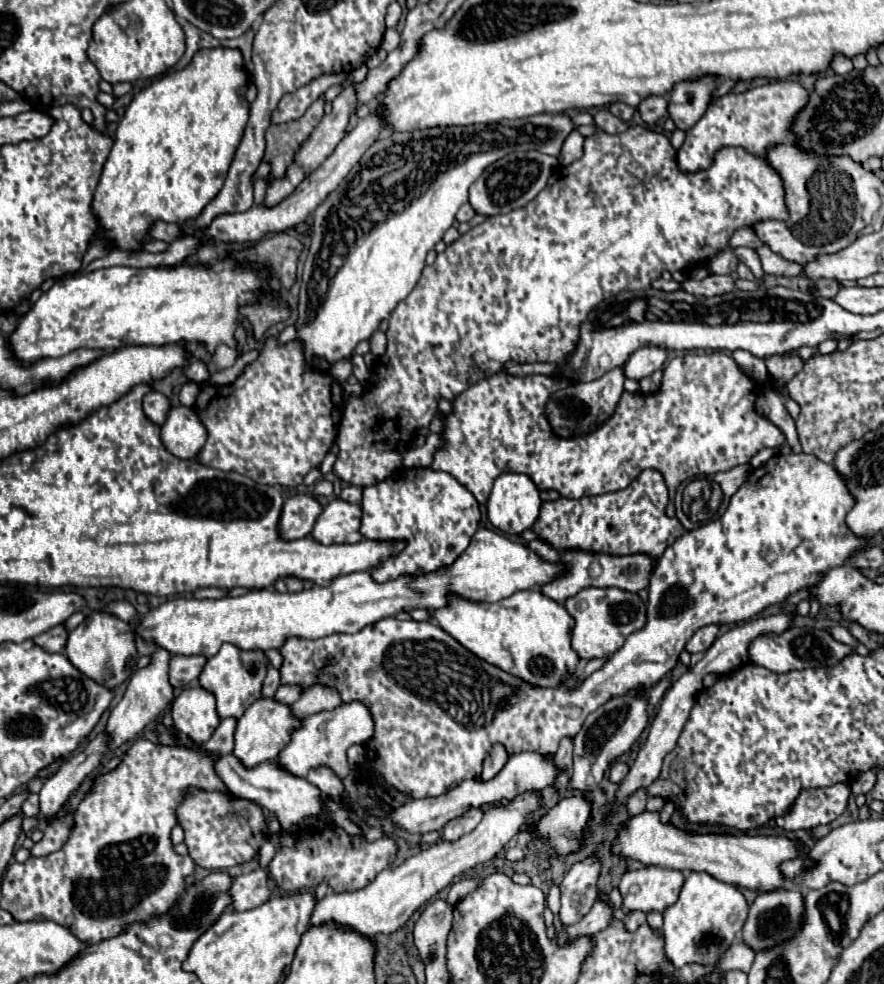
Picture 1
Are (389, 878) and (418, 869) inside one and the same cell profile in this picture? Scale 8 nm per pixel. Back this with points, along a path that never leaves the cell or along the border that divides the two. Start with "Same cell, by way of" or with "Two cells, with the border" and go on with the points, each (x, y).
Same cell, by way of (409, 869)

